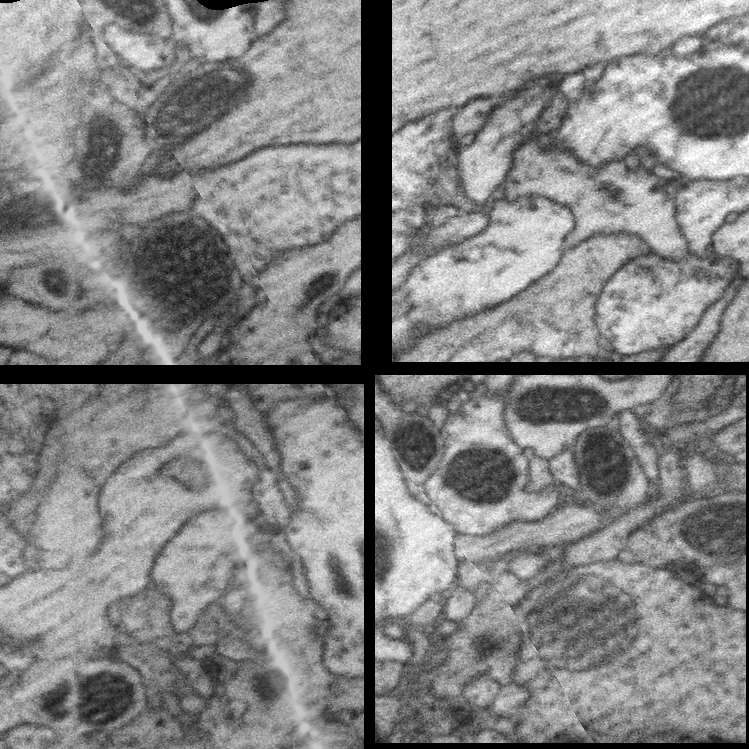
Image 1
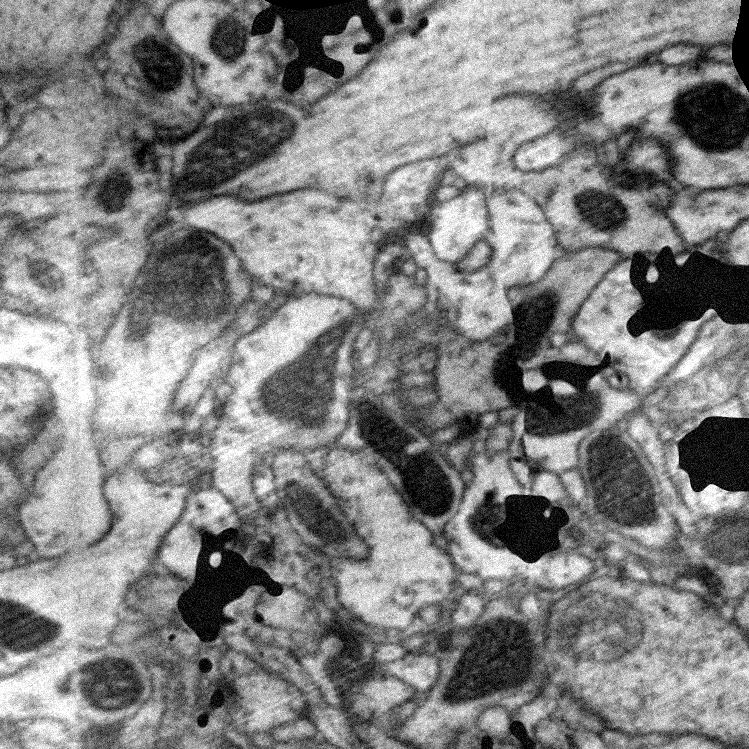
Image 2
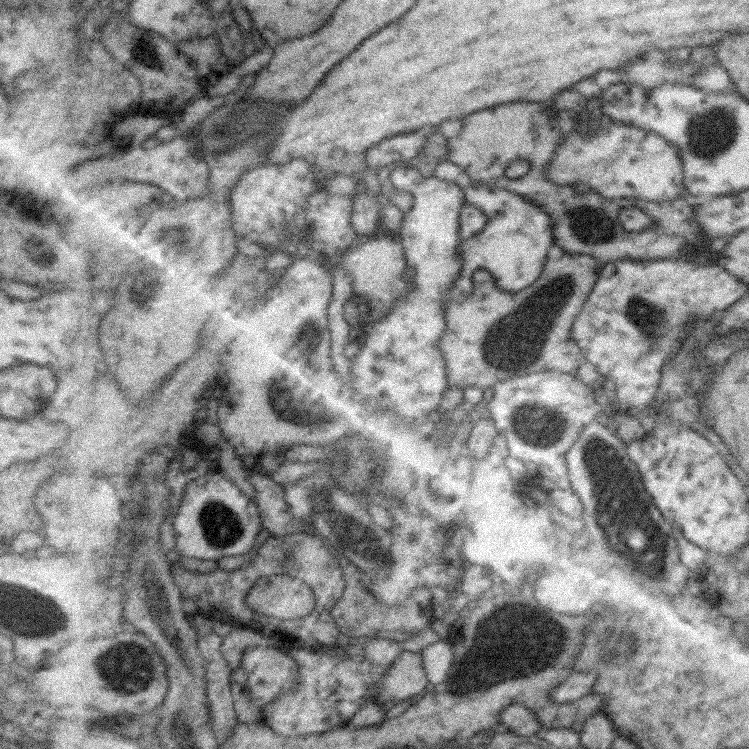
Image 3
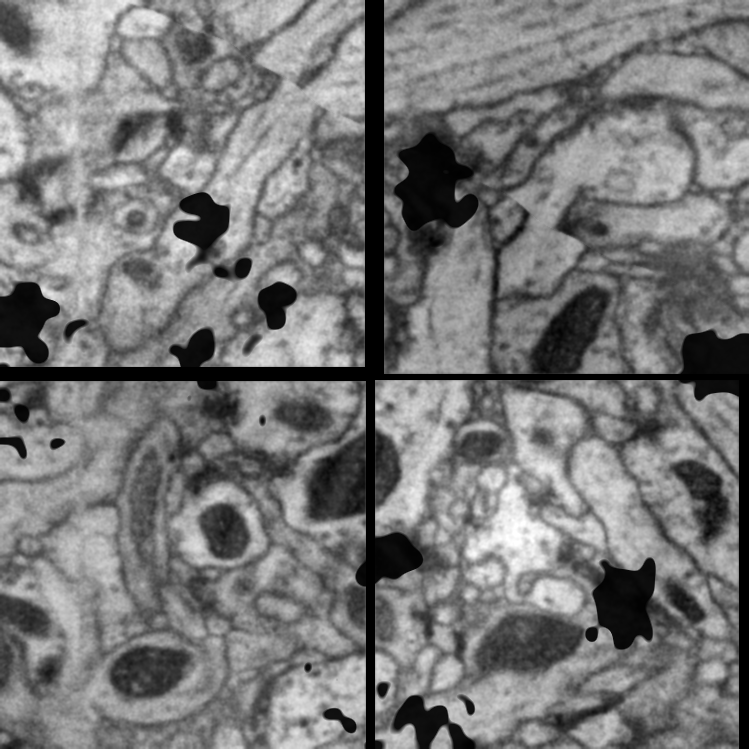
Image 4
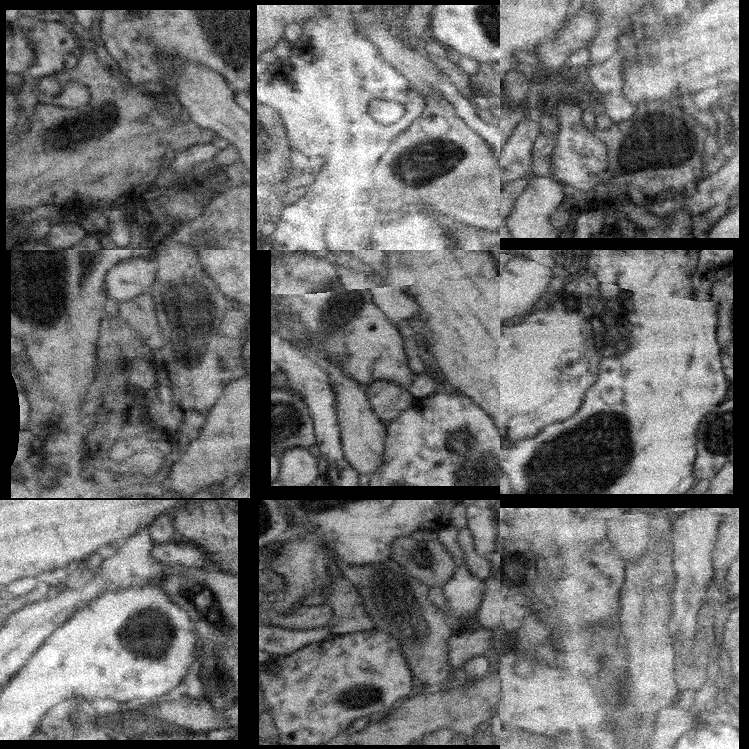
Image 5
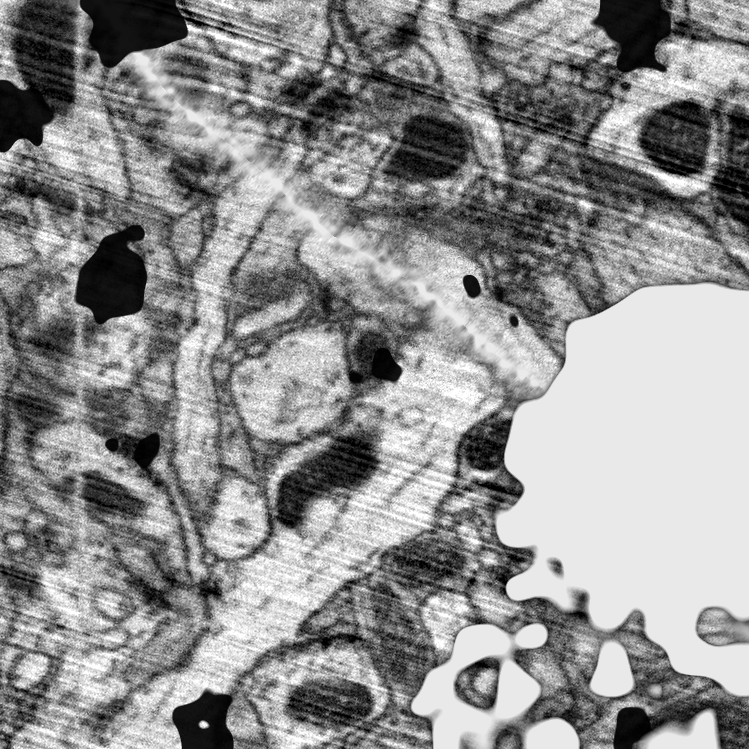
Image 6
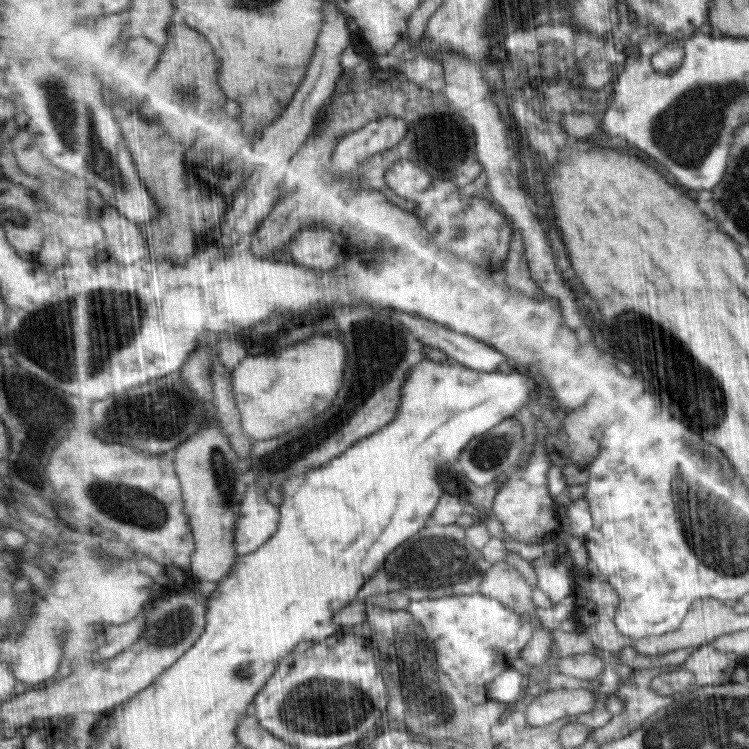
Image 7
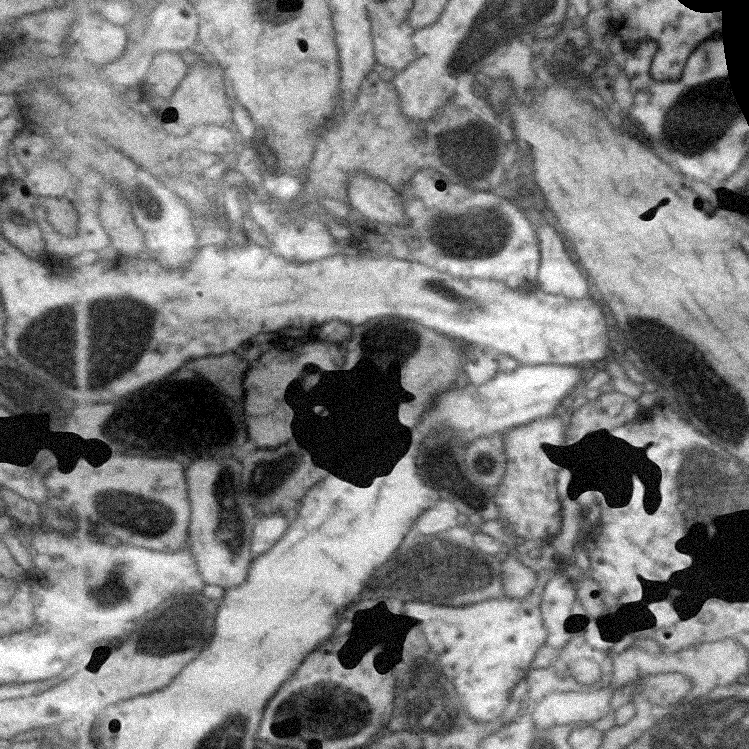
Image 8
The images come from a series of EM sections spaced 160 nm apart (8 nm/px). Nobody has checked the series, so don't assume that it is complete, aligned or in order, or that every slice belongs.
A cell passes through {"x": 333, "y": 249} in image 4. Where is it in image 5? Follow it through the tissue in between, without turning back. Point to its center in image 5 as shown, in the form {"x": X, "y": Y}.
{"x": 627, "y": 461}

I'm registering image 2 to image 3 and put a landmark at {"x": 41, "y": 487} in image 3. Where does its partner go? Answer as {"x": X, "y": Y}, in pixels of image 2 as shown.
{"x": 34, "y": 498}

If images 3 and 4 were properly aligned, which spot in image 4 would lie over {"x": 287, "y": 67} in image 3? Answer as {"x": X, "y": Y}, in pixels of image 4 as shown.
{"x": 271, "y": 58}

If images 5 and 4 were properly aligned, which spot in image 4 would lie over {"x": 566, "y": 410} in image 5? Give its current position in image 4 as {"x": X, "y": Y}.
{"x": 327, "y": 430}

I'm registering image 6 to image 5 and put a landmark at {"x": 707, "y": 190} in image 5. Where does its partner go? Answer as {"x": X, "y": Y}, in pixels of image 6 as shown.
{"x": 474, "y": 198}

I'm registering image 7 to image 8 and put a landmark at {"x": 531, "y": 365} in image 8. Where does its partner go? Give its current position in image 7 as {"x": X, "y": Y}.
{"x": 530, "y": 361}

